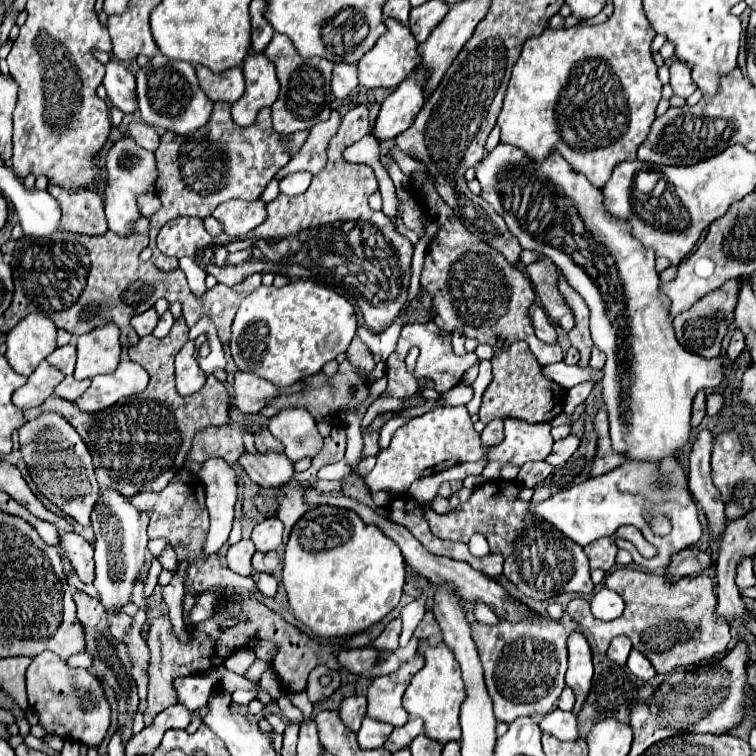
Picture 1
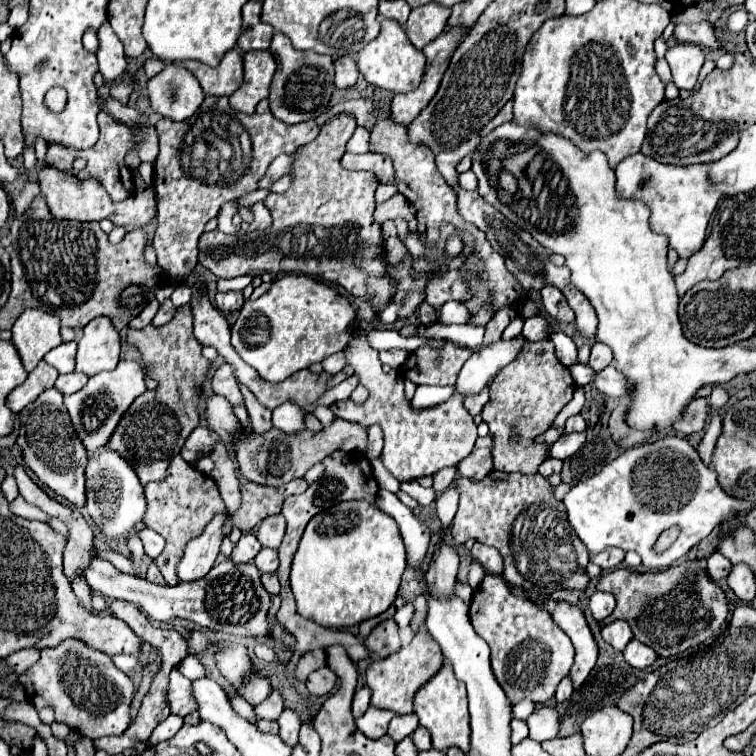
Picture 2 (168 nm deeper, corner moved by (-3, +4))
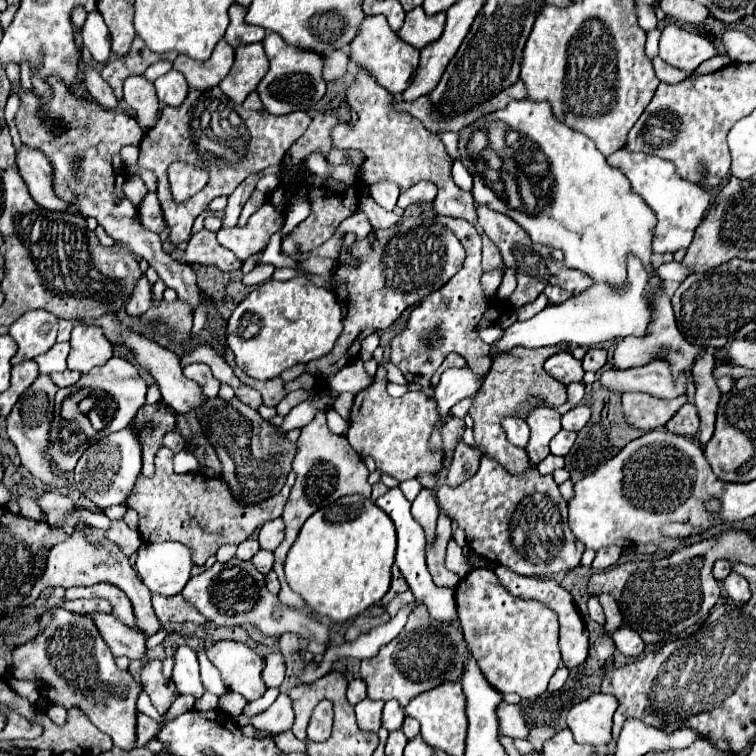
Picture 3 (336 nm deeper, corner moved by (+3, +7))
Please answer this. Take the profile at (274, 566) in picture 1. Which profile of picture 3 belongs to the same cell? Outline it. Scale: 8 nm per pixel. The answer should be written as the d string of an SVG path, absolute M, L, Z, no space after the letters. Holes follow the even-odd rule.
M258 550L258 552L254 554L254 558L252 558L252 564L258 568L258 572L266 574L266 572L272 570L274 556L272 556L272 552L268 552L268 550Z

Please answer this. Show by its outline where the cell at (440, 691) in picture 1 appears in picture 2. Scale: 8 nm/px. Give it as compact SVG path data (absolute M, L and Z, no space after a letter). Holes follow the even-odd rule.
M444 663L438 675L434 675L414 697L414 713L420 717L420 725L426 727L432 735L434 749L450 749L460 747L468 753L470 747L470 717L468 717L468 699L464 691L464 683L454 677L452 665Z

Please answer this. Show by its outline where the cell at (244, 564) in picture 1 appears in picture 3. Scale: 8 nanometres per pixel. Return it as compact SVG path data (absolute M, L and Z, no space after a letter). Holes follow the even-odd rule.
M248 538L248 540L244 540L244 542L240 542L240 544L238 544L236 558L240 558L240 560L252 560L252 556L254 556L258 550L260 550L258 540Z

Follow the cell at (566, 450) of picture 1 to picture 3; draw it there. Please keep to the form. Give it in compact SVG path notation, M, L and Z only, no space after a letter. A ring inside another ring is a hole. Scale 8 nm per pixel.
M560 430L560 432L552 438L552 442L550 442L550 452L556 454L556 456L566 456L568 450L572 448L574 440L576 440L576 432Z

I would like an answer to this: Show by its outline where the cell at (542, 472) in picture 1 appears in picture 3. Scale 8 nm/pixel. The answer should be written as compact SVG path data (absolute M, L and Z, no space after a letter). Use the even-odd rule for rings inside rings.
M546 456L540 464L538 464L538 472L540 474L552 474L556 468L564 468L564 458L562 456Z

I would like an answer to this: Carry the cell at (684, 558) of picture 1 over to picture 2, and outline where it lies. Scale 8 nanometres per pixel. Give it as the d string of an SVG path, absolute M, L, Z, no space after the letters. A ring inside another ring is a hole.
M718 551L708 557L708 573L714 577L714 581L726 579L728 573L730 573L730 569L732 569L730 561L724 555L720 555Z

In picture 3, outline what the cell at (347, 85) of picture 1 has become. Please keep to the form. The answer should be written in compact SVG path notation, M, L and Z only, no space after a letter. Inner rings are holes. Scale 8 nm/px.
M334 50L330 52L326 58L324 58L324 80L326 82L332 82L332 80L338 80L342 78L346 72L348 72L348 54L344 50Z

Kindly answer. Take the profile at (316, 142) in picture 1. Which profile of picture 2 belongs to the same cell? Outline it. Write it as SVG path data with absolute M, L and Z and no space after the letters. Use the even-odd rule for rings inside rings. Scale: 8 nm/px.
M280 155L276 161L272 161L268 171L266 171L266 175L264 175L264 179L260 179L260 189L268 189L276 179L286 175L290 165L292 165L292 161L294 161L292 155Z

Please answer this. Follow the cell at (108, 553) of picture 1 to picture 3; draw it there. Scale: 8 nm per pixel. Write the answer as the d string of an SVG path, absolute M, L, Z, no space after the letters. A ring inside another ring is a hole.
M124 428L92 444L82 454L82 458L74 468L74 484L90 502L94 502L100 510L104 510L114 504L126 504L128 496L134 490L140 468L142 468L142 452L138 448L138 440L134 440L134 432L130 432L130 428Z

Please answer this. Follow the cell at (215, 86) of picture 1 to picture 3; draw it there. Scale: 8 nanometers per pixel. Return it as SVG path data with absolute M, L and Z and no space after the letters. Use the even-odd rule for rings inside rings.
M220 40L216 44L210 60L196 62L190 56L180 54L174 60L174 68L184 74L190 88L210 90L210 88L218 86L228 76L232 62L234 62L234 48L226 40Z

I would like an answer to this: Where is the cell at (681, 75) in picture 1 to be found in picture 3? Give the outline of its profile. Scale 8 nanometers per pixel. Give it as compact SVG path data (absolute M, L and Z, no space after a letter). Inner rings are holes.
M668 24L660 38L660 58L684 72L694 72L704 60L716 56L712 42L700 34L690 34L676 24Z

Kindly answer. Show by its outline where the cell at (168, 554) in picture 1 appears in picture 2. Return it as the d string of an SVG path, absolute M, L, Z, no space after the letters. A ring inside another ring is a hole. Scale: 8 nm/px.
M148 527L140 529L138 535L140 535L142 543L144 543L146 555L150 555L152 559L156 559L156 557L162 553L162 549L164 549L164 539L162 539L156 531L152 531L152 529L148 529Z

